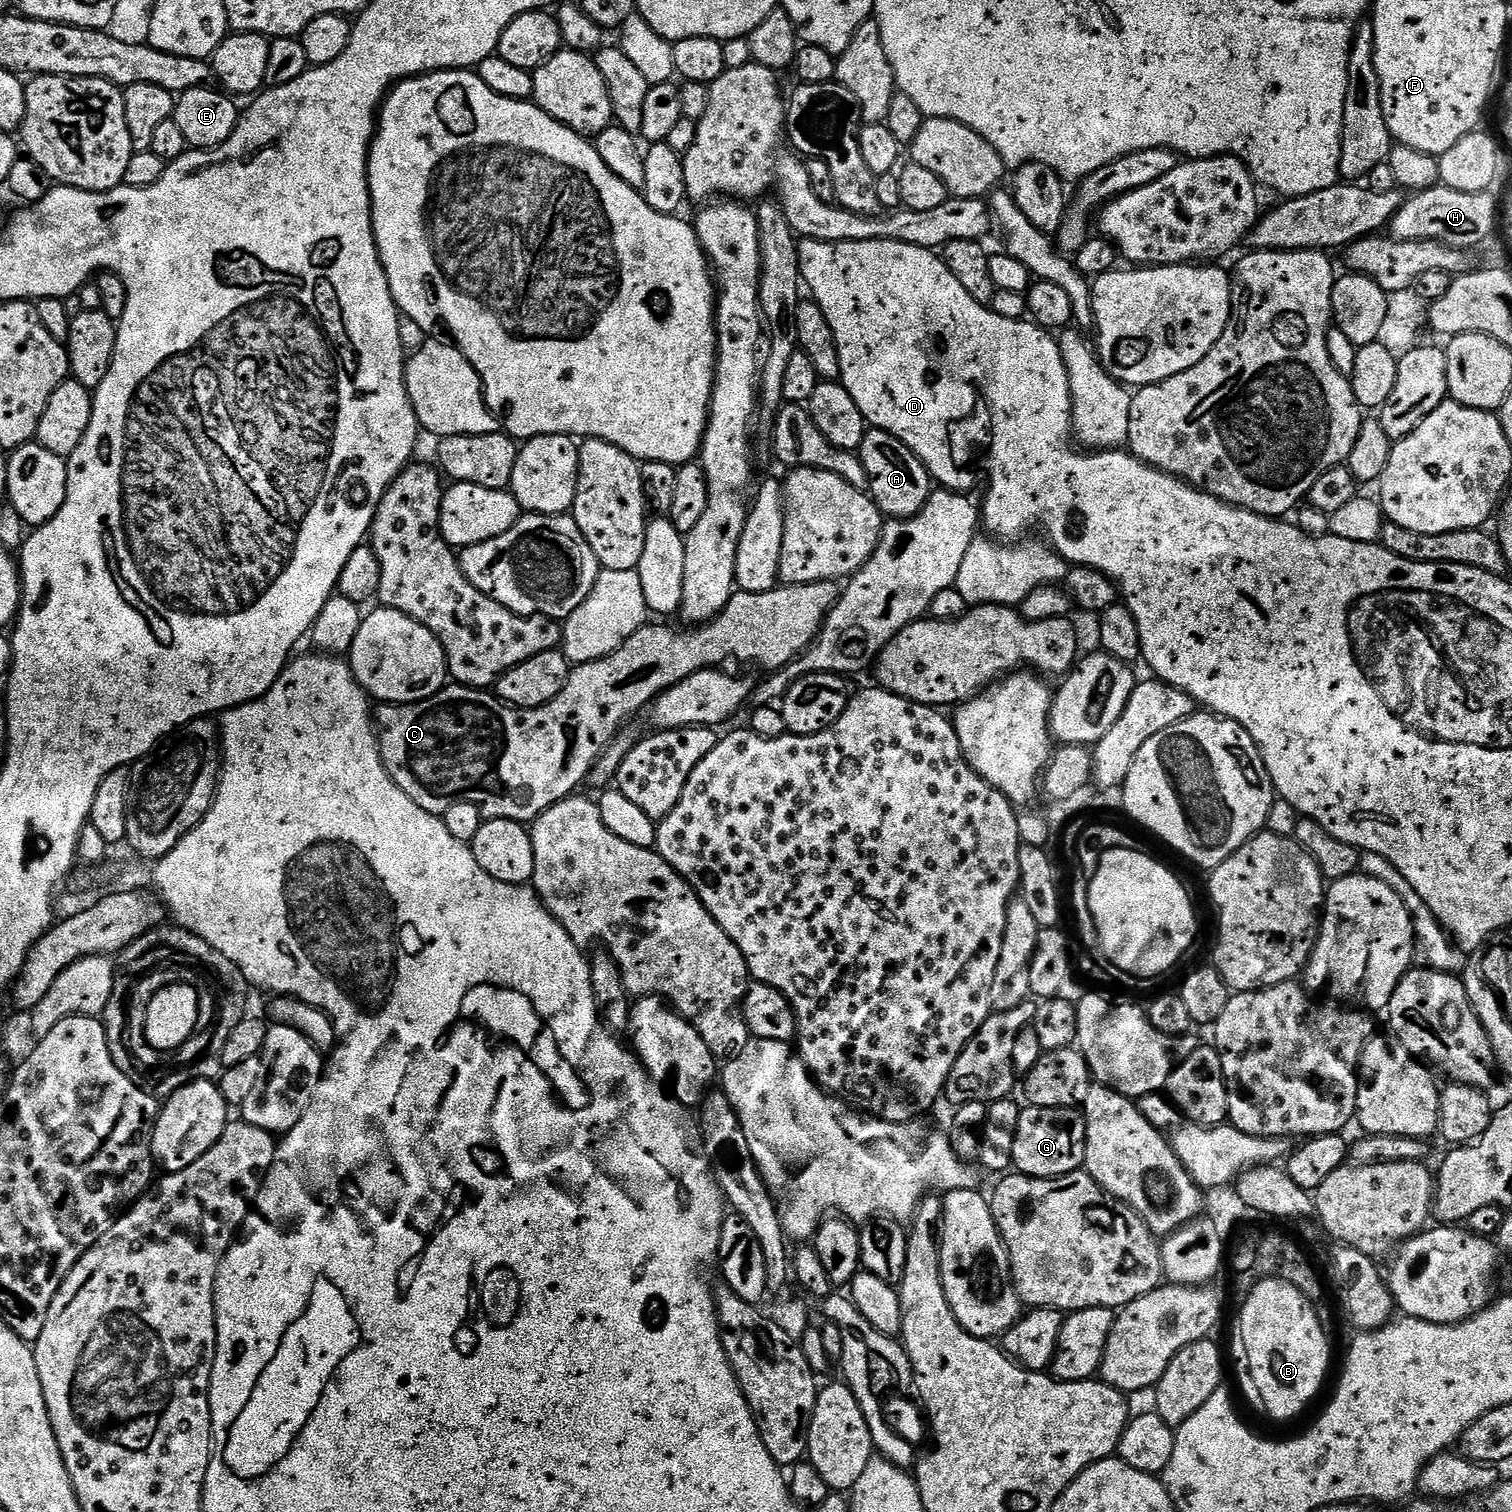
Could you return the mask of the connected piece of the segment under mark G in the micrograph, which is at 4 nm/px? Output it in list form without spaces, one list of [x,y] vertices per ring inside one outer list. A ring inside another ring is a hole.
[[[1025,1107],[1014,1134],[1012,1168],[1019,1175],[1049,1180],[1083,1169],[1086,1154],[1086,1122],[1083,1111],[1074,1108]]]

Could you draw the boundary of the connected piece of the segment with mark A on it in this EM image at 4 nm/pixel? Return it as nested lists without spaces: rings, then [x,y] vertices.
[[[869,427],[865,431],[858,449],[862,466],[868,475],[867,491],[885,517],[904,520],[908,516],[917,516],[932,497],[934,481],[928,473],[928,467],[902,442],[881,428]]]

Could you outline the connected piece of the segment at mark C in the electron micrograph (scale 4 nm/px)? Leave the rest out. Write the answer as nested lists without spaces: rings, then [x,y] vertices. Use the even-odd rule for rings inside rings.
[[[823,580],[822,582],[814,582],[813,584],[784,584],[777,586],[774,590],[770,590],[766,594],[750,594],[749,592],[735,591],[730,598],[730,602],[726,607],[713,618],[709,624],[701,624],[693,627],[688,632],[675,632],[672,628],[667,628],[667,623],[656,622],[660,624],[645,623],[643,628],[637,630],[634,634],[630,634],[630,638],[626,638],[626,642],[622,642],[622,646],[618,646],[618,650],[614,650],[609,656],[603,656],[597,660],[591,660],[588,664],[575,665],[569,671],[566,686],[562,686],[554,699],[546,702],[537,708],[513,708],[511,704],[504,703],[499,696],[488,690],[478,688],[465,688],[464,685],[455,682],[449,683],[438,694],[434,694],[430,698],[426,698],[422,702],[414,702],[413,704],[385,704],[381,703],[375,709],[374,719],[378,729],[380,738],[380,757],[384,760],[386,770],[392,776],[393,782],[398,785],[403,792],[414,802],[418,802],[418,806],[422,806],[422,810],[427,812],[435,812],[442,814],[446,810],[450,810],[450,806],[454,806],[454,802],[474,802],[480,807],[481,812],[490,820],[517,820],[519,824],[528,826],[550,806],[554,806],[559,800],[566,800],[569,796],[577,791],[576,788],[585,779],[586,781],[592,775],[592,768],[600,761],[600,756],[607,749],[609,744],[621,735],[624,723],[631,718],[635,712],[640,712],[649,707],[655,701],[657,696],[663,694],[668,688],[681,684],[686,678],[690,678],[696,672],[701,672],[707,668],[719,669],[724,666],[727,660],[741,660],[744,664],[761,664],[767,670],[779,670],[786,665],[792,663],[793,660],[804,655],[808,651],[808,647],[812,645],[816,635],[820,633],[820,628],[827,618],[828,612],[840,599],[841,589],[835,580]]]

